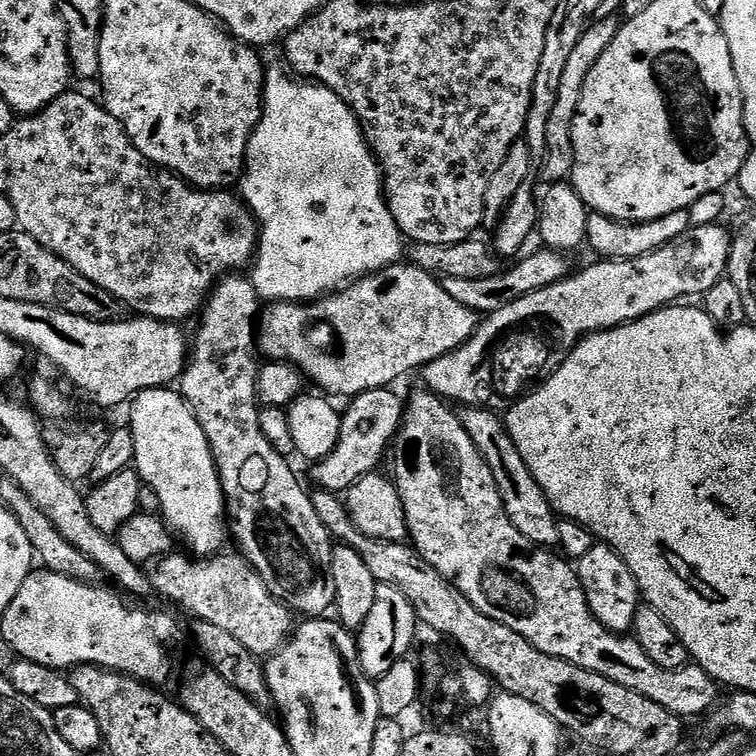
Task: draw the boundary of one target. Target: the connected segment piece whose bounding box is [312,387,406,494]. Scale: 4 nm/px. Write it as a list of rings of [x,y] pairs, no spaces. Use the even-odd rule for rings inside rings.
[[[391,387],[367,388],[361,396],[355,397],[352,404],[340,417],[338,446],[326,454],[326,458],[315,461],[312,476],[316,479],[315,487],[325,492],[347,493],[366,474],[377,471],[384,460],[384,451],[393,447],[396,435],[400,432],[400,423],[404,421],[403,399],[392,393]]]

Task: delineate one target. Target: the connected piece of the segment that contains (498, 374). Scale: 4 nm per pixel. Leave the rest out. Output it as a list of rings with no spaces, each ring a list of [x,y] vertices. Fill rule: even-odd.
[[[723,223],[697,224],[686,230],[686,234],[678,234],[674,242],[654,250],[650,254],[642,254],[638,258],[629,260],[609,260],[607,258],[597,259],[597,264],[584,268],[581,272],[573,271],[564,280],[554,282],[542,290],[534,290],[514,302],[510,306],[502,306],[502,310],[489,312],[483,317],[482,323],[476,332],[462,345],[456,349],[451,356],[444,356],[424,365],[423,387],[429,392],[436,393],[445,401],[464,400],[465,405],[472,406],[476,400],[476,375],[483,370],[488,375],[488,384],[496,388],[500,396],[505,396],[508,402],[515,402],[533,392],[535,388],[544,385],[544,381],[550,379],[566,362],[566,358],[575,350],[576,345],[586,336],[594,332],[605,332],[607,328],[617,328],[623,324],[629,324],[631,320],[642,318],[646,314],[656,312],[660,308],[675,305],[683,296],[703,297],[709,292],[719,280],[725,279],[728,270],[728,259],[732,253],[733,233],[723,228]],[[503,336],[520,336],[524,339],[524,352],[507,352],[504,348],[496,348]]]

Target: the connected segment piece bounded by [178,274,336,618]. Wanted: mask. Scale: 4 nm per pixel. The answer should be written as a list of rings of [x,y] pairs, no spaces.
[[[229,274],[213,287],[202,311],[199,313],[200,329],[190,340],[190,359],[184,366],[184,373],[178,381],[178,391],[190,406],[198,426],[206,434],[206,442],[216,460],[220,472],[220,485],[224,491],[226,520],[230,532],[240,543],[239,551],[247,558],[248,565],[266,582],[266,586],[292,609],[304,618],[320,618],[336,603],[336,591],[330,574],[334,541],[329,536],[322,518],[312,505],[309,489],[300,485],[292,473],[287,459],[266,442],[262,426],[258,426],[258,414],[262,407],[256,394],[258,367],[258,320],[261,315],[262,297],[256,293],[251,279],[244,274]]]

